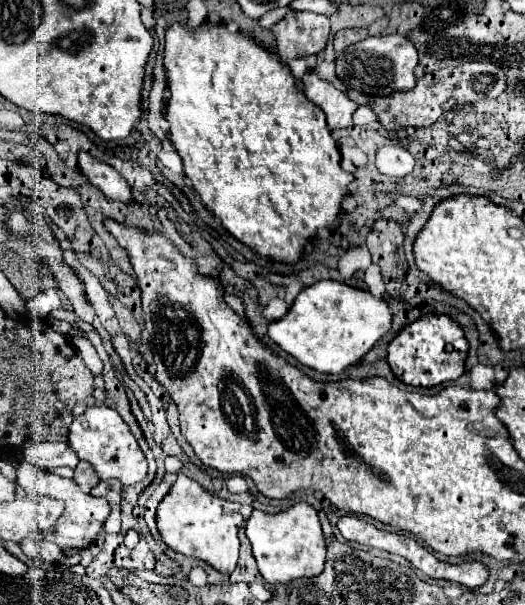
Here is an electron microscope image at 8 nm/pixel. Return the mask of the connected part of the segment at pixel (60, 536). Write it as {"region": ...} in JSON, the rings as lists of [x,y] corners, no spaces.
{"region":[[[25,460],[19,462],[17,482],[19,482],[19,486],[25,488],[27,494],[39,494],[39,496],[45,494],[45,496],[61,498],[65,502],[65,512],[53,526],[53,542],[59,548],[87,548],[97,538],[99,530],[103,528],[103,522],[109,516],[109,504],[103,498],[97,498],[93,494],[83,494],[83,490],[77,486],[75,480],[55,476],[53,472],[41,468],[41,466],[29,464]]]}

